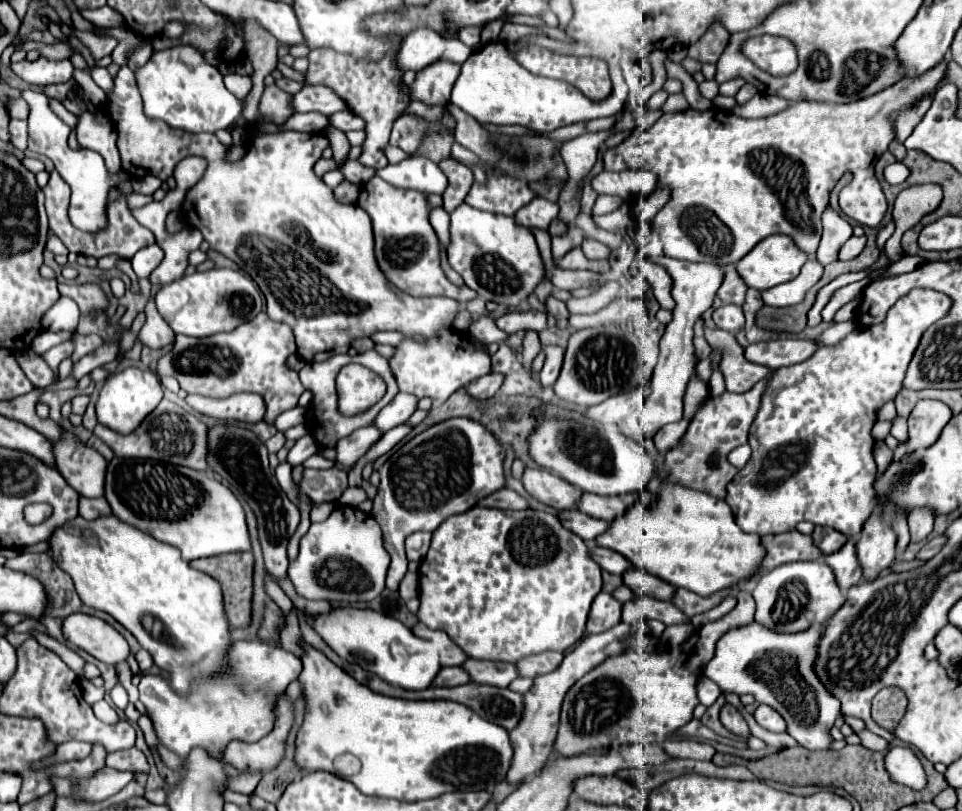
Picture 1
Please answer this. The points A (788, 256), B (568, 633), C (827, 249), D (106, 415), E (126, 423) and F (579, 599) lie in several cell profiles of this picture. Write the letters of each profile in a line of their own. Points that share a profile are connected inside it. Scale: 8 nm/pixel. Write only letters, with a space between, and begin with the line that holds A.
A
B F
C
D E

